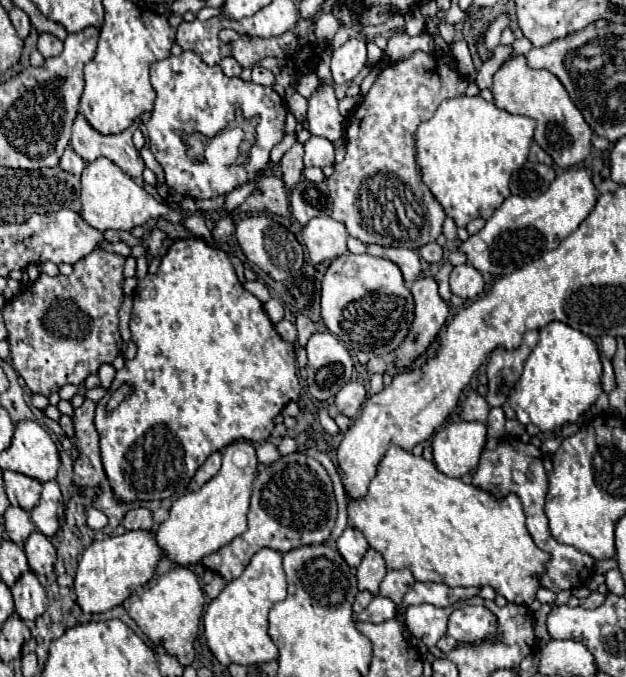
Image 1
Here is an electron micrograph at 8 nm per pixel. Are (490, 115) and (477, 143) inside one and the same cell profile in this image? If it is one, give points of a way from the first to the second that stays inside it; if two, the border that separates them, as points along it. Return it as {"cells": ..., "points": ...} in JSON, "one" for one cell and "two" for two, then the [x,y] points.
{"cells":"one","points":[[478,129]]}

